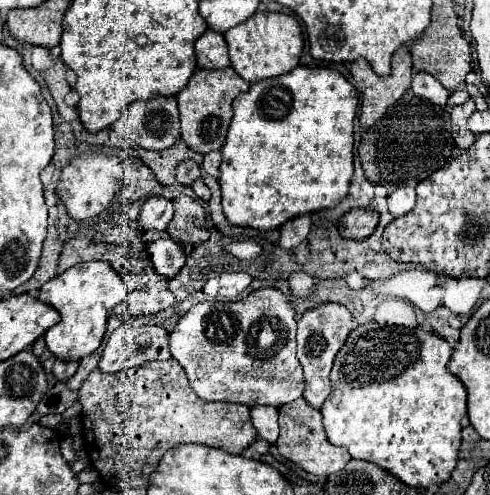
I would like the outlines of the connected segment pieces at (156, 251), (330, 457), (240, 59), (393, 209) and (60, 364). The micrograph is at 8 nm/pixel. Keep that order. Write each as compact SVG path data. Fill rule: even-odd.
M157 239L147 245L147 255L155 267L155 271L163 277L175 277L179 269L185 265L185 253L179 243L173 239Z
M301 397L289 405L283 405L279 409L279 427L281 427L281 435L275 443L279 455L293 461L297 467L305 469L307 473L329 477L329 475L341 471L351 459L351 455L345 447L335 447L327 441L325 429L321 423L321 413L315 407L309 407L309 403L305 403L305 397Z
M257 11L247 21L243 21L237 27L231 27L229 31L225 31L223 37L225 37L227 47L229 47L231 67L247 83L257 83L261 79L277 77L277 75L293 71L299 65L299 55L303 51L301 27L295 21L295 17L285 15L285 13Z
M399 187L387 199L389 199L389 213L393 217L403 217L415 207L415 189L413 187Z
M57 359L57 361L55 361L55 365L53 365L53 375L55 375L55 379L57 379L57 381L69 381L69 379L75 375L77 365L79 365L77 361L65 363L65 361Z

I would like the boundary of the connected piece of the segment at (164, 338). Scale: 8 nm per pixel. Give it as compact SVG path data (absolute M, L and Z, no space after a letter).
M121 325L117 327L99 361L99 371L117 373L129 367L139 367L149 361L169 359L169 333L157 325Z

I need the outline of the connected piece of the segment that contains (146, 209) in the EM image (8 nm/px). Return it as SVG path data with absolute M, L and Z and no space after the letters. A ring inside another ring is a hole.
M149 193L141 205L141 211L137 215L137 225L139 229L155 229L155 231L165 231L167 223L173 217L173 203L171 199L165 199L161 195Z

